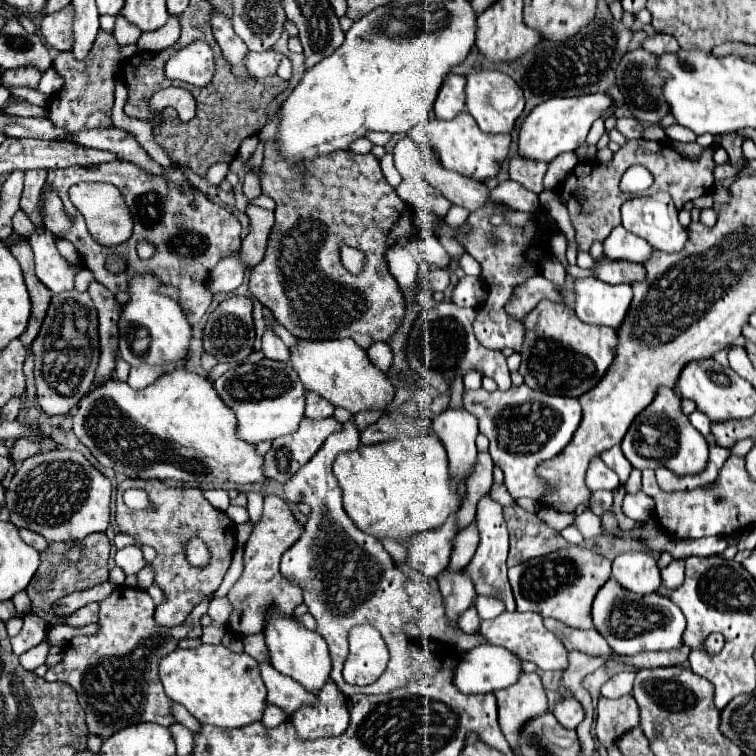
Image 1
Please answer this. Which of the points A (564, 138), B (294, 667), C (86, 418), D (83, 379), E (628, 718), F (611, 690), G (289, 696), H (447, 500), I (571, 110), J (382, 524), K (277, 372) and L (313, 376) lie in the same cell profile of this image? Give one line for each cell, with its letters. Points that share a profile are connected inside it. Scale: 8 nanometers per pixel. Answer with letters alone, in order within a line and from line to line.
A I
B
C
D
E
F
G
H J
K
L

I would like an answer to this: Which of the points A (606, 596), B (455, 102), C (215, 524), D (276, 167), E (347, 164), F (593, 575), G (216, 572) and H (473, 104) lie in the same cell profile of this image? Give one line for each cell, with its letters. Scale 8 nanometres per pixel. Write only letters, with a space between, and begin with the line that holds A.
A
B
C G
D E
F
H

